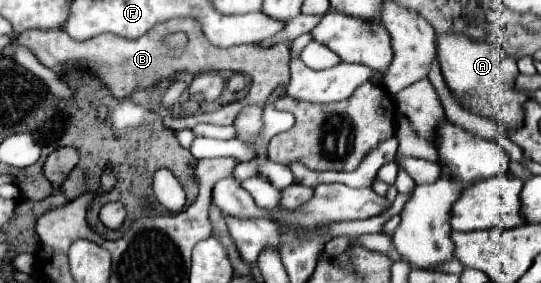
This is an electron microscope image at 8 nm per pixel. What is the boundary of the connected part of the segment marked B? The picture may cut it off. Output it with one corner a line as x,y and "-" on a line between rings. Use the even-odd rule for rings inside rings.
183,17
183,19
169,19
161,25
155,25
149,29
143,37
139,39
123,39
113,33
103,33
97,37
91,37
87,41
75,41
71,39
63,29
29,29
19,35
19,45
27,45
33,49
33,53
39,57
39,61
61,73
65,69
71,69
73,63
81,63
81,67
89,67
89,71
97,71
105,83
109,83
109,91
113,91
115,97
127,97
135,89
145,89
155,85
159,79
171,77
177,71
187,71
187,73
205,73
205,71
233,71
233,73
243,73
251,75
251,91
243,101
237,101
229,107
217,109
213,113
195,113
189,117
167,117
165,125
179,131
179,129
193,129
199,123
213,123
213,125
233,125
237,115
241,113
243,107
247,105
263,105
267,103
269,95
265,95
265,87
287,87
289,83
289,47
285,43
277,43
273,47
261,47
261,45
237,45
229,49
221,49
211,45
197,19
193,17
-
169,33
185,33
187,43
181,49
171,49
165,45
165,35

